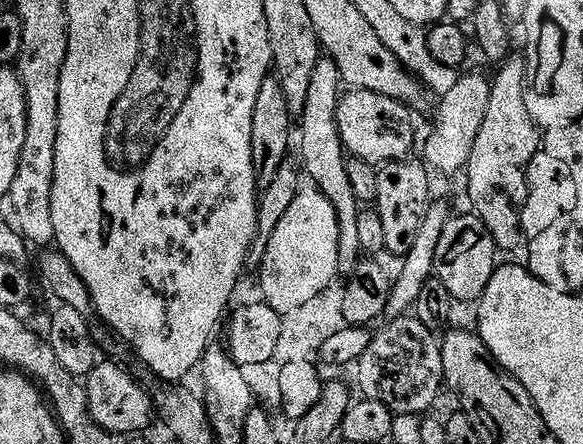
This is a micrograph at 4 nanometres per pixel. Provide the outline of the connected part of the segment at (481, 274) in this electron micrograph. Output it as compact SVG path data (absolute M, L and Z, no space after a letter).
M468 215L468 217L452 216L447 222L441 241L437 246L434 276L445 283L452 301L478 302L483 296L489 279L497 268L497 250L493 235L489 235L489 227L480 217Z

